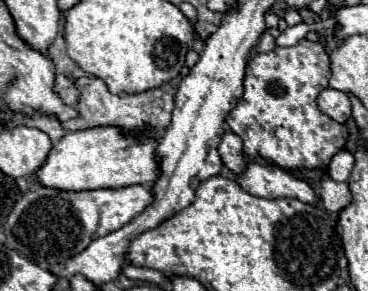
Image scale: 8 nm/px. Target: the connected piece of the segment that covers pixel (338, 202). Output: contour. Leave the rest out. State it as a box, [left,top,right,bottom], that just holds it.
[317,178,351,212]

